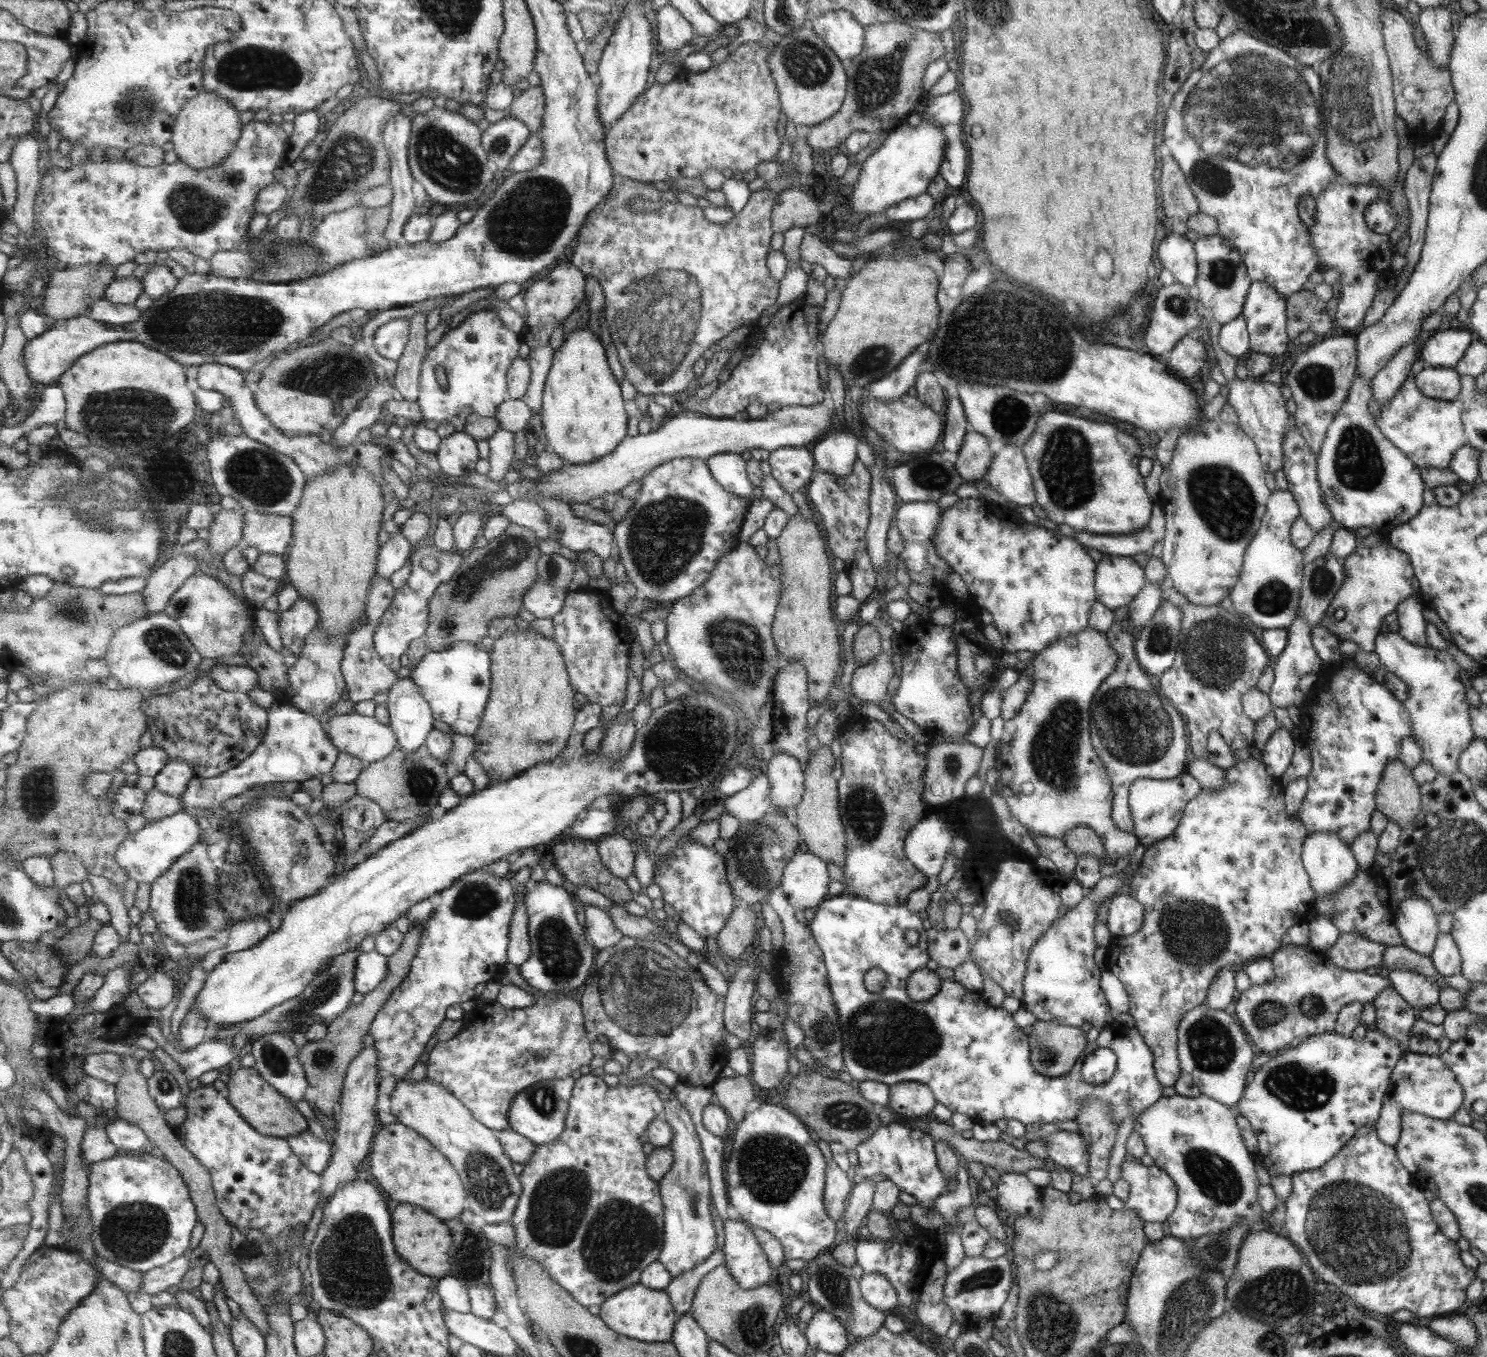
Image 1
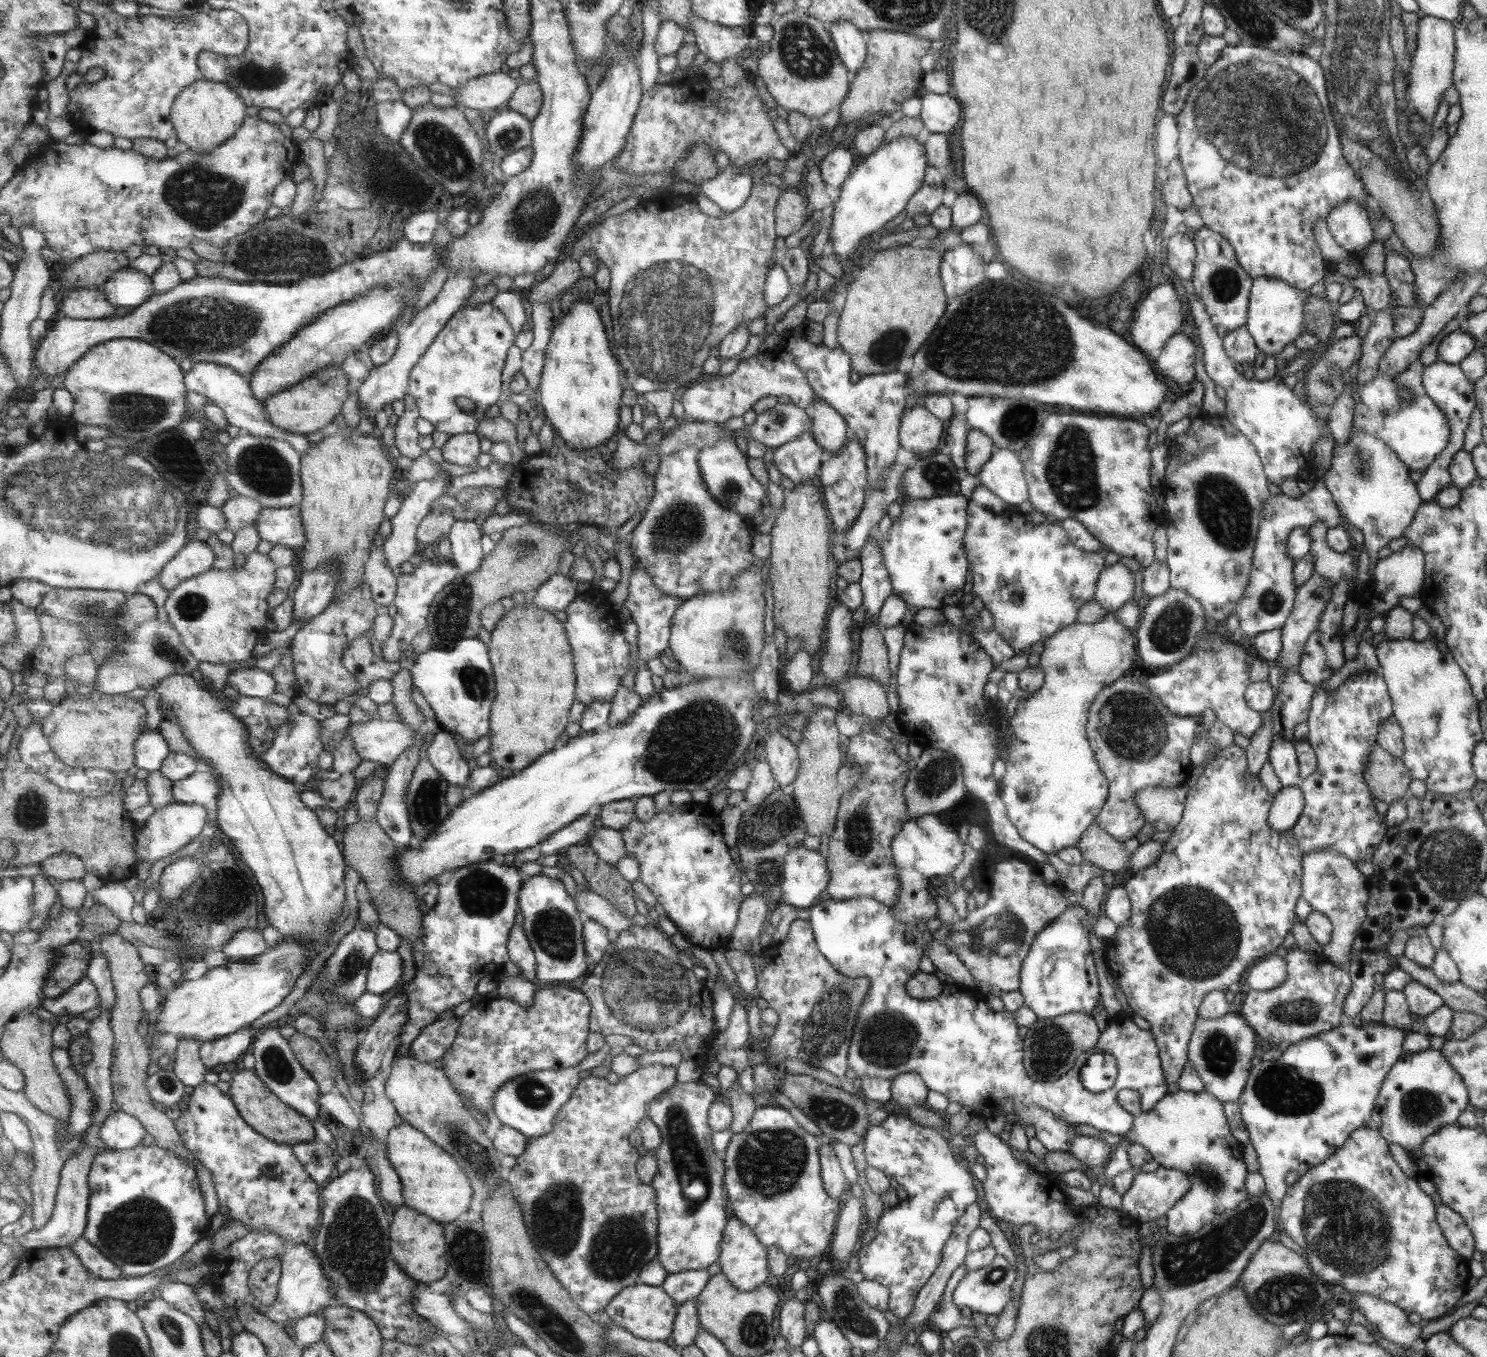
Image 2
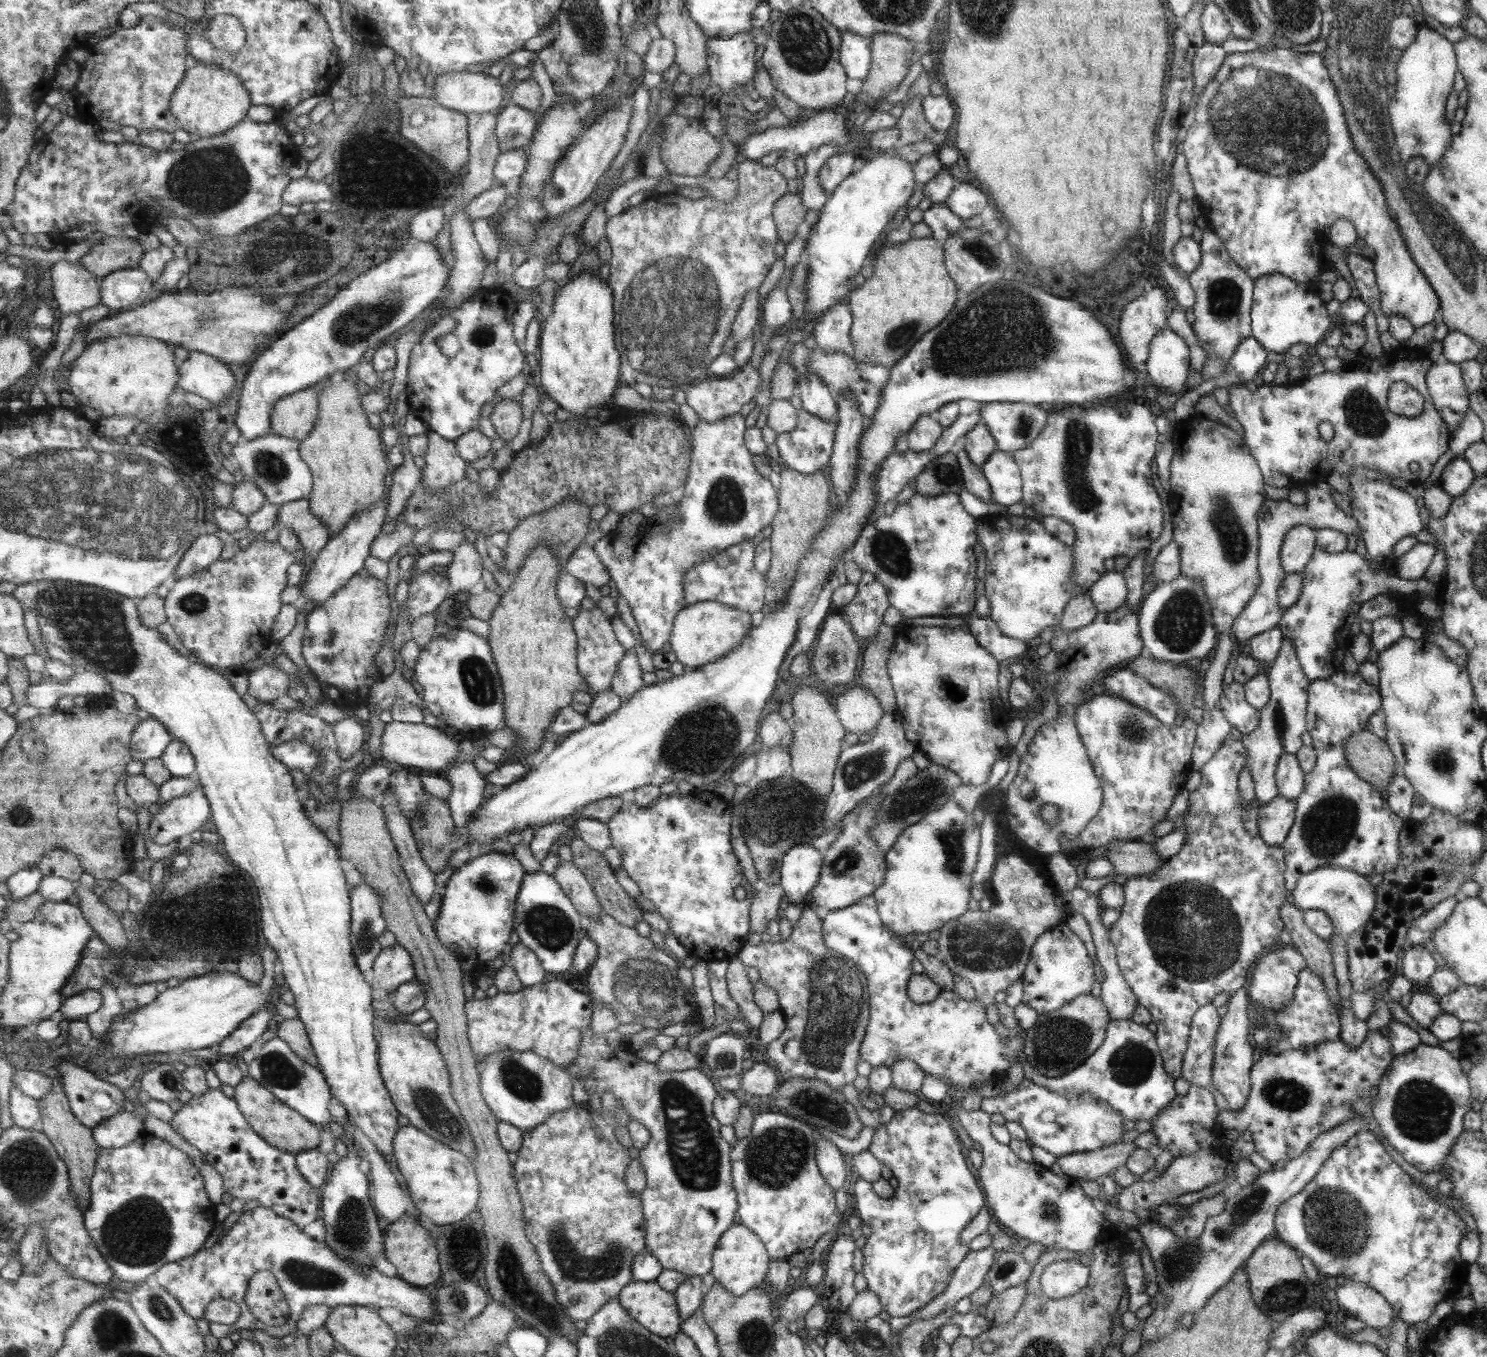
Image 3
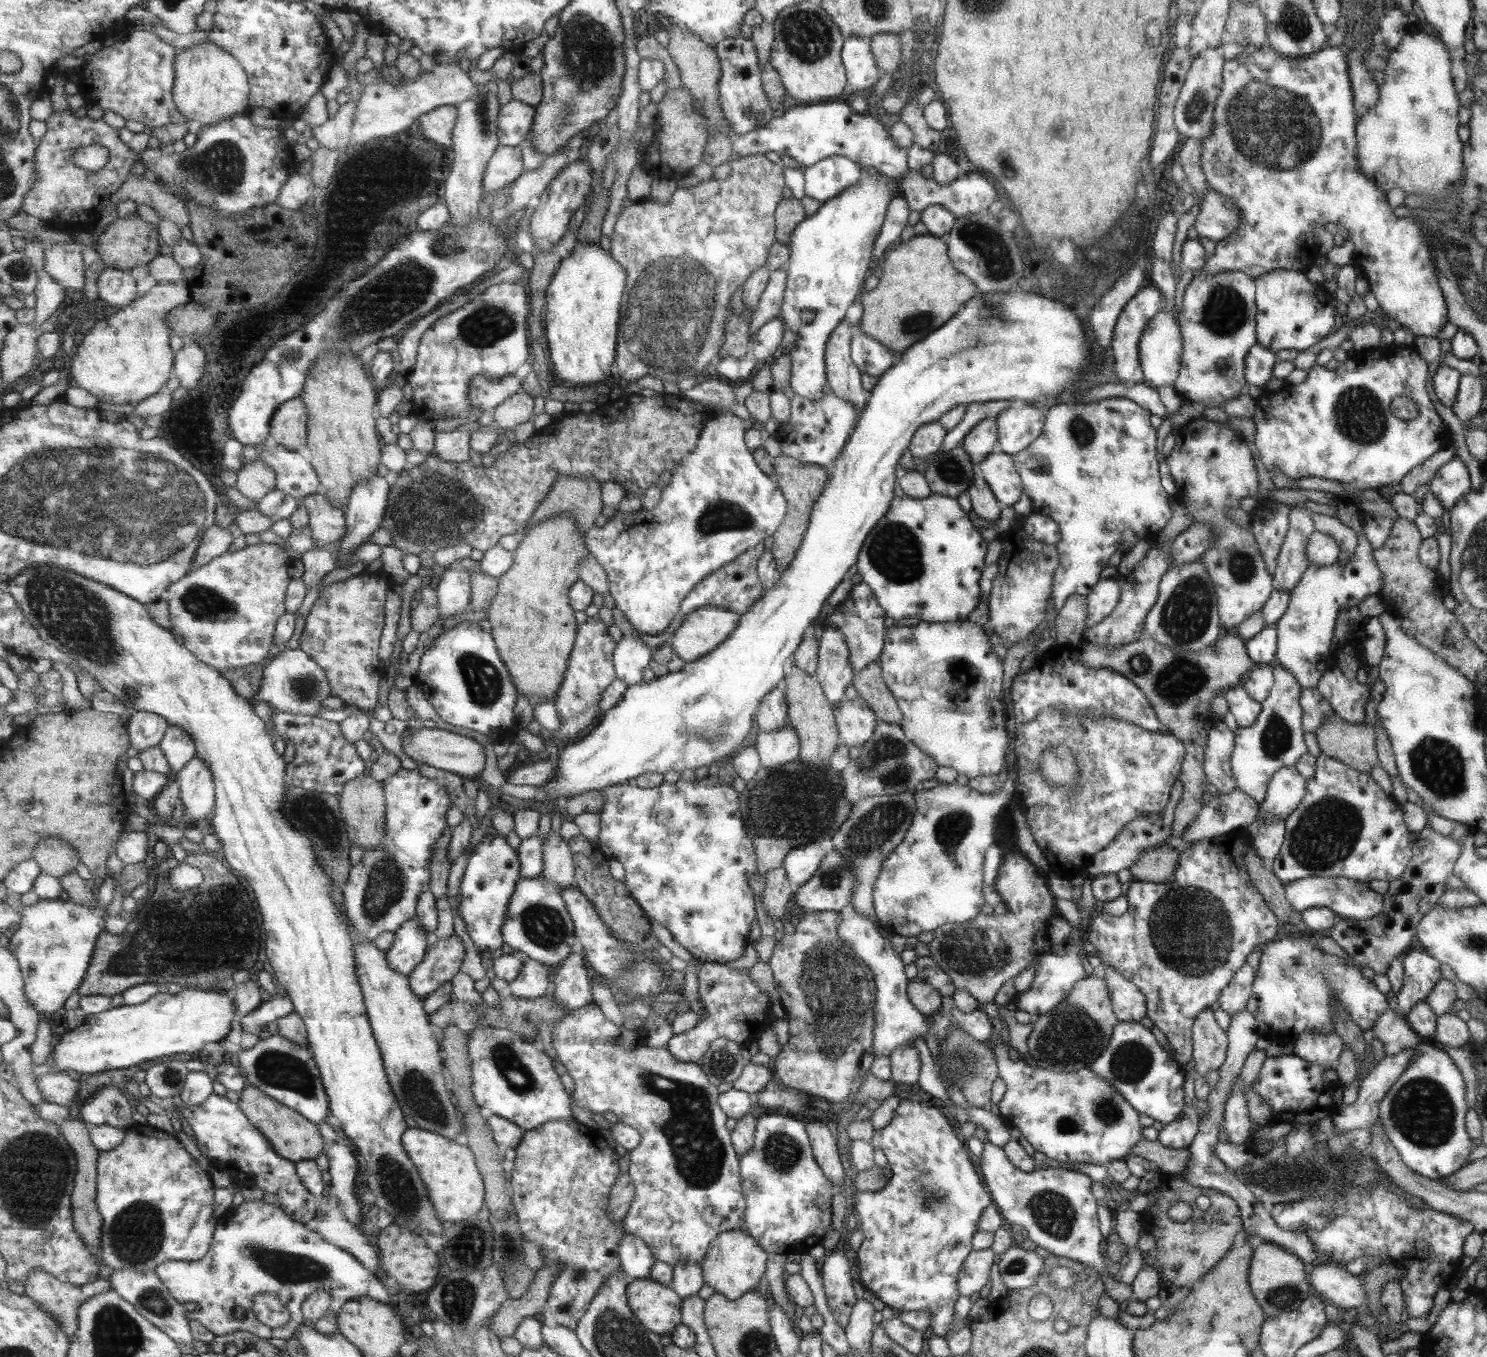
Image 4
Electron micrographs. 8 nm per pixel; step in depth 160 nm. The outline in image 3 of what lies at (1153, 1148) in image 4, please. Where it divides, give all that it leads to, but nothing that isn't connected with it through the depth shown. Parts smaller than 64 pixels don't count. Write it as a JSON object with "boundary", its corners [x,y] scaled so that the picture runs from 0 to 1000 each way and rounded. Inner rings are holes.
{"boundary":[[[761,841],[751,842],[732,849],[711,852],[710,857],[718,868],[739,870],[744,864],[756,859],[763,847],[766,846]]]}

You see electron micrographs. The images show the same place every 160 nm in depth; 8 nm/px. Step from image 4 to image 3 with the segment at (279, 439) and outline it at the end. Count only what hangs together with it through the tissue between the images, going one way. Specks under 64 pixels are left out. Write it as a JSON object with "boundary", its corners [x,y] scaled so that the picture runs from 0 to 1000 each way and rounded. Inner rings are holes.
{"boundary":[[[219,282],[213,282],[188,294],[183,306],[184,320],[202,326],[206,324],[215,309],[215,292],[219,284]]]}

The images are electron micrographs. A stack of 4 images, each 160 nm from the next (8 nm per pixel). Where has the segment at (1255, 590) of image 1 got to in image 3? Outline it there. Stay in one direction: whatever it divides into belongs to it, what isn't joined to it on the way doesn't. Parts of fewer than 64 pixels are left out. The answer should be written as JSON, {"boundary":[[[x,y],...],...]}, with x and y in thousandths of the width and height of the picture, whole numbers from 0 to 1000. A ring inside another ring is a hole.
{"boundary":[[[886,355],[876,360],[879,360],[878,368],[876,372],[864,370],[863,368],[855,368],[853,367],[849,371],[848,376],[846,377],[846,422],[848,429],[847,429],[845,435],[838,447],[836,447],[835,452],[830,457],[830,460],[828,462],[829,471],[834,475],[837,475],[839,471],[843,470],[844,468],[859,462],[862,457],[863,448],[859,444],[859,435],[866,423],[862,419],[861,405],[862,399],[865,397],[865,392],[867,392],[870,387],[876,386],[884,391],[894,389],[895,391],[902,392],[904,394],[913,394],[913,399],[911,407],[919,414],[921,419],[927,421],[928,416],[921,410],[917,399],[915,397],[912,383],[910,380],[903,378],[902,374],[898,372],[895,368],[896,360],[894,360],[892,355]]]}

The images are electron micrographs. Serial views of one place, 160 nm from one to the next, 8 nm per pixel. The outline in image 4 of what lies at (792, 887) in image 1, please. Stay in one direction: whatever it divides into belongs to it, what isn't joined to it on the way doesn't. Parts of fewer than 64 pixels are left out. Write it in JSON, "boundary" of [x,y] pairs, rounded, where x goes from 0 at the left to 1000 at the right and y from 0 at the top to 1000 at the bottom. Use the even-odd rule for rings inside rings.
{"boundary":[[[545,621],[533,626],[526,634],[526,639],[528,640],[529,648],[531,653],[535,656],[535,653],[541,651],[547,643],[552,638],[553,632],[555,630],[552,624],[554,622]]]}

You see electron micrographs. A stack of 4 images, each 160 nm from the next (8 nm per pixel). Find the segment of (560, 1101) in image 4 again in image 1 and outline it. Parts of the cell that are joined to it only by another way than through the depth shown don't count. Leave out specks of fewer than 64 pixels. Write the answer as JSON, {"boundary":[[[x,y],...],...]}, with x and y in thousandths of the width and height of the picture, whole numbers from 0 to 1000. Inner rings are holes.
{"boundary":[[[388,792],[364,796],[350,805],[346,808],[342,820],[344,831],[360,844],[373,842],[381,833],[381,825],[387,795]]]}

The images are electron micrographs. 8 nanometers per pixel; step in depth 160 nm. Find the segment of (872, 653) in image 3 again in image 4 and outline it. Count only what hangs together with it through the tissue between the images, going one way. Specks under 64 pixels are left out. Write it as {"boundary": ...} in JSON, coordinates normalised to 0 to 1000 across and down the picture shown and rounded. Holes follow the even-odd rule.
{"boundary":[[[590,486],[585,488],[582,493],[577,494],[572,503],[576,513],[588,524],[590,531],[602,534],[606,532],[607,524],[595,503]]]}

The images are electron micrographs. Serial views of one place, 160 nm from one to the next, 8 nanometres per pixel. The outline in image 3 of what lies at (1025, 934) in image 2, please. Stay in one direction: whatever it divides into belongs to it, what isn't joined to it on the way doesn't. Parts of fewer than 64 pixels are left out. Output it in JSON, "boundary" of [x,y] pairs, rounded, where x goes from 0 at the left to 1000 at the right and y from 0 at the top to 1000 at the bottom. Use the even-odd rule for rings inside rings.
{"boundary":[[[676,631],[672,635],[669,634],[666,648],[666,654],[668,654],[668,666],[664,672],[656,671],[645,675],[644,677],[640,678],[631,685],[631,692],[630,693],[631,707],[640,718],[650,722],[655,728],[655,736],[658,738],[662,743],[668,740],[668,734],[670,731],[675,730],[683,723],[687,721],[687,718],[692,709],[693,697],[703,685],[711,682],[711,678],[716,675],[709,666],[709,660],[695,638],[692,638],[688,632],[685,631]]]}

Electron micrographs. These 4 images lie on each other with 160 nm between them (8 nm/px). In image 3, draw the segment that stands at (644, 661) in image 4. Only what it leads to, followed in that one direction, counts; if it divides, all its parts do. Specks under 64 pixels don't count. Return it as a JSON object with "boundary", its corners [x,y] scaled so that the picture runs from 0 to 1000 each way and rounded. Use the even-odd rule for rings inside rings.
{"boundary":[[[423,478],[422,483],[416,489],[416,494],[413,498],[412,508],[419,515],[419,518],[422,518],[433,506],[431,491],[426,480]]]}

